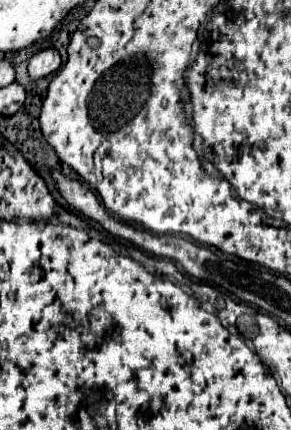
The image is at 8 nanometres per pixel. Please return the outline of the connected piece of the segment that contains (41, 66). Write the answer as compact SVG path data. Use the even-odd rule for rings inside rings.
M53 46L45 48L45 50L39 50L37 54L31 56L31 60L29 60L29 76L33 80L39 80L39 78L45 78L45 76L53 74L59 66L61 66L59 52Z

